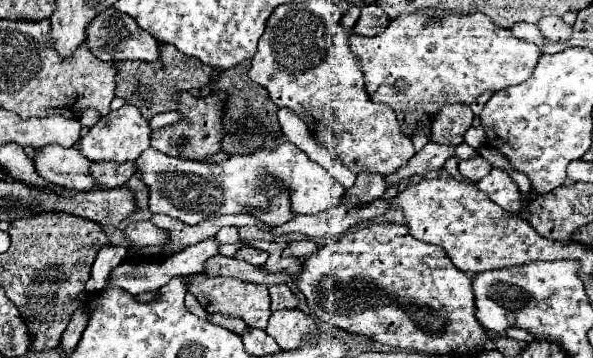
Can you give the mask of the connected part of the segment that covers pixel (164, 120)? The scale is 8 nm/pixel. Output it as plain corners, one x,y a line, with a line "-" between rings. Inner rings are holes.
171,111
171,113
155,115
155,117
149,121
149,125
151,125
151,129
157,129
157,127
171,125
171,123
175,123
175,121
179,121
179,115
177,115
177,111

